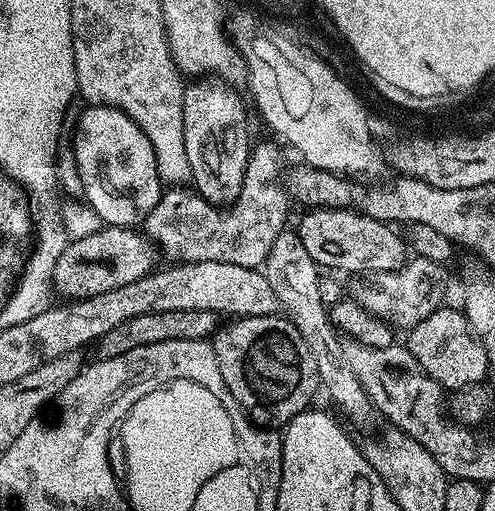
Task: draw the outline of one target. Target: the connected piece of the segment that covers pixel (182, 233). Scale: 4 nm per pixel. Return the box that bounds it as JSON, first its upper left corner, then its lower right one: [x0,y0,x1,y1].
[141,142,289,269]

